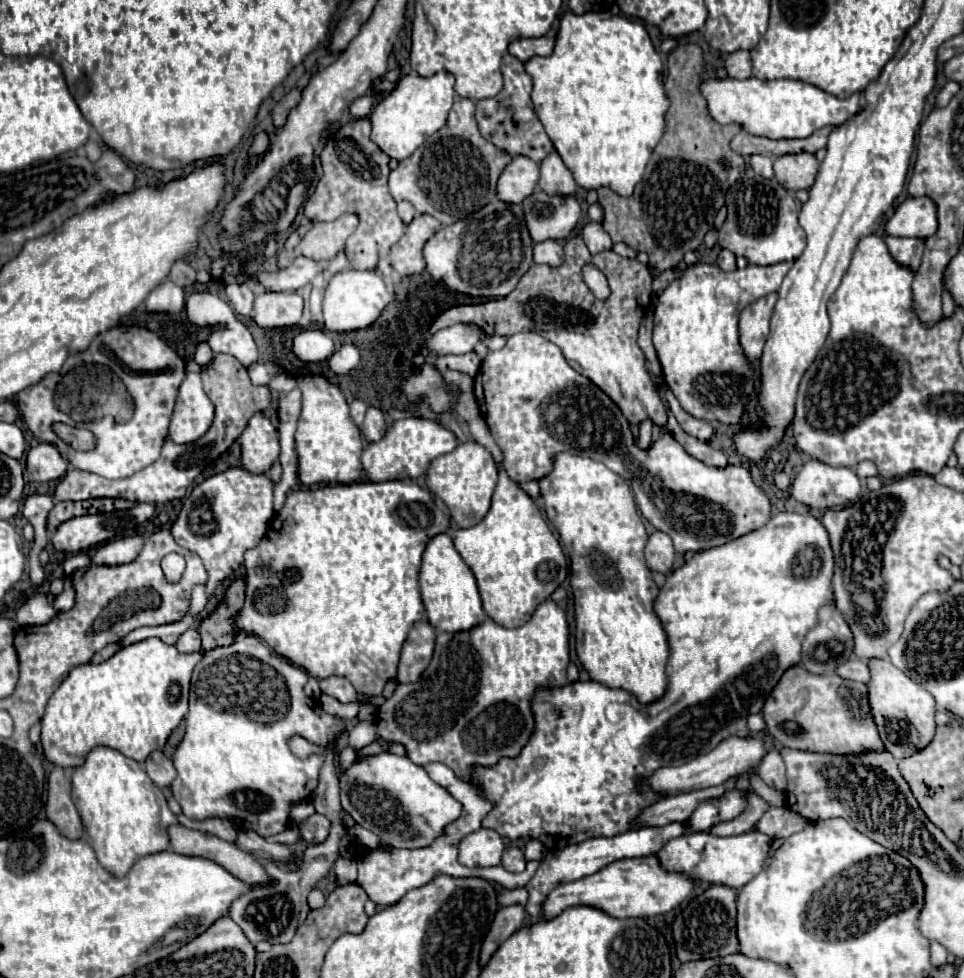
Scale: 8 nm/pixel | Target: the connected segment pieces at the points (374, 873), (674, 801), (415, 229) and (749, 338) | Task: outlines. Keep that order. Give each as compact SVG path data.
M432 762L432 764L426 764L422 766L428 776L448 788L448 792L462 804L462 814L458 820L450 822L444 832L426 848L414 848L414 850L392 850L392 852L384 852L384 850L372 850L372 856L370 858L362 858L362 860L386 860L386 870L366 870L364 874L360 874L360 886L366 890L366 894L370 896L370 900L374 900L376 904L392 904L392 902L398 902L408 890L414 890L414 888L420 888L424 886L424 882L430 882L432 878L436 878L436 874L452 874L454 878L466 878L466 876L480 876L480 878L488 878L488 880L494 880L498 882L500 886L504 886L506 890L514 890L514 888L524 888L524 884L534 876L536 868L538 868L538 862L528 862L528 868L520 874L512 874L508 870L504 870L502 866L492 866L492 868L468 868L468 866L462 866L456 858L458 858L458 842L480 830L480 822L482 818L488 814L488 810L492 808L492 802L484 800L480 796L480 792L468 784L468 782L462 782L460 778L454 776L454 772L440 764L440 762Z
M730 778L720 786L710 786L710 788L700 788L700 790L668 796L656 802L652 810L644 810L644 814L640 814L640 826L664 826L664 822L686 822L698 804L718 798L730 792L734 786L736 786L736 778Z
M416 214L406 226L404 236L390 248L390 264L400 276L420 274L424 270L422 248L432 234L440 230L440 222L430 214Z
M768 294L740 312L738 332L740 332L740 346L748 360L758 360L768 338L770 316L774 312L776 294Z

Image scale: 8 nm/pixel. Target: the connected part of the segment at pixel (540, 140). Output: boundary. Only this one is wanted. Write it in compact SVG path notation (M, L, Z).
M504 54L502 58L502 76L504 76L504 88L500 90L500 94L476 102L478 130L488 142L502 148L510 156L526 156L534 162L542 162L552 152L554 146L532 108L532 100L530 100L532 78L526 74L524 64L510 54Z

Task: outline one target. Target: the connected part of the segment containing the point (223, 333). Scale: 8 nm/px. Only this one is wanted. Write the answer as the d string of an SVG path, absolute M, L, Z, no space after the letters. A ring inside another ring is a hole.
M238 320L232 322L232 326L224 326L224 328L214 330L208 338L208 344L214 354L220 354L220 352L232 354L244 366L248 366L248 358L258 358L256 344L254 344L250 330L246 330L246 326ZM248 344L252 344L252 346L248 346Z

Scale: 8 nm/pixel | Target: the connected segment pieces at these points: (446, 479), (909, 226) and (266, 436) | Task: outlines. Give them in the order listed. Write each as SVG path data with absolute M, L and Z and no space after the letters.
M478 442L458 444L452 452L434 458L426 472L428 490L448 506L450 518L452 522L456 522L458 528L470 528L486 516L496 488L496 480L498 480L496 462L492 454Z
M906 198L884 226L888 236L920 240L934 236L936 230L936 204L930 198Z
M256 412L250 418L246 430L238 436L238 442L242 446L242 466L254 474L268 472L272 462L278 460L278 430L262 412Z

